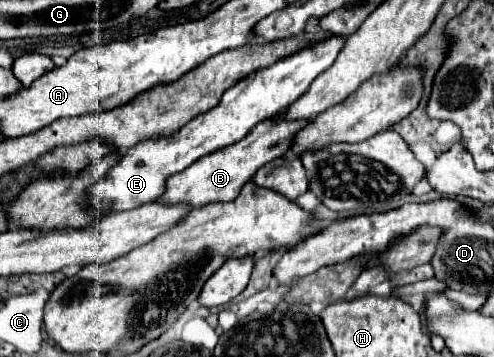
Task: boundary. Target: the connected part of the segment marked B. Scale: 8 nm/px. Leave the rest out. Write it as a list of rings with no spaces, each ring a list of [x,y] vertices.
[[[266,119],[258,123],[242,141],[236,145],[230,145],[230,149],[222,149],[218,153],[210,153],[210,157],[202,157],[202,161],[196,161],[186,169],[186,173],[178,173],[178,177],[172,177],[170,189],[166,191],[166,197],[162,197],[164,203],[178,203],[186,201],[194,207],[202,207],[216,201],[232,201],[240,189],[254,177],[254,173],[270,163],[276,157],[282,157],[290,151],[290,145],[294,143],[294,133],[304,129],[310,121],[304,119]]]

